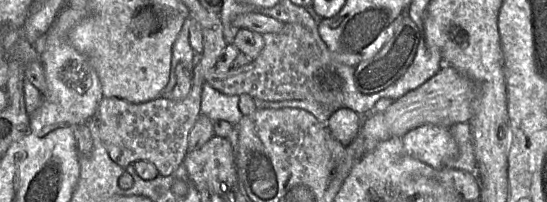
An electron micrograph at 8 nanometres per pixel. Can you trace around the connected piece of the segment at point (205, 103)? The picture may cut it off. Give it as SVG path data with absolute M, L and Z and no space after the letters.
M204 83L201 100L201 113L212 121L225 120L238 125L243 114L239 109L238 95L226 95Z

